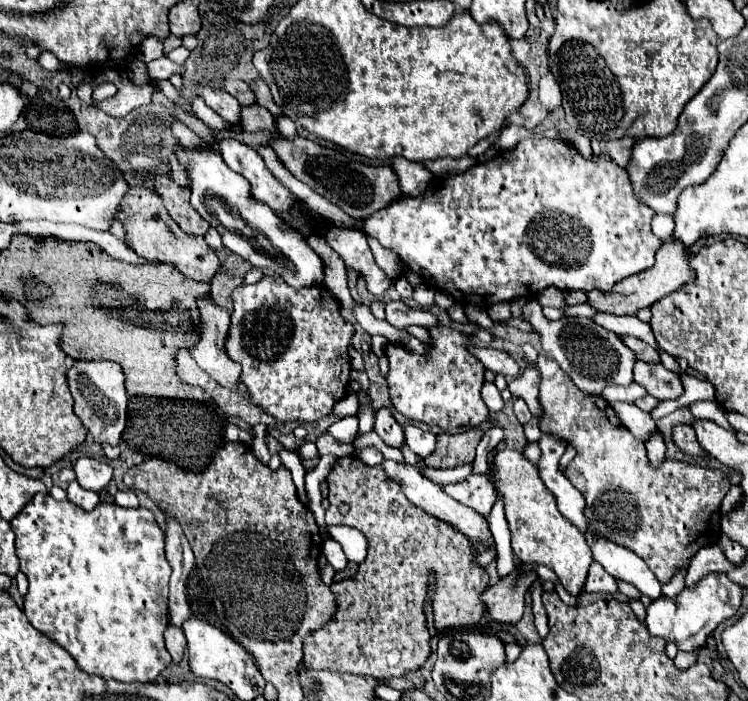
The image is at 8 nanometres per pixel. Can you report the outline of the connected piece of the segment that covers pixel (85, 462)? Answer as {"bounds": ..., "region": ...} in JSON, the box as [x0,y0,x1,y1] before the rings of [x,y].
{"bounds":[73,457,113,493],"region":[[[79,457],[73,469],[75,469],[77,481],[81,483],[81,487],[95,491],[95,493],[107,487],[107,483],[113,479],[113,467],[93,457]]]}

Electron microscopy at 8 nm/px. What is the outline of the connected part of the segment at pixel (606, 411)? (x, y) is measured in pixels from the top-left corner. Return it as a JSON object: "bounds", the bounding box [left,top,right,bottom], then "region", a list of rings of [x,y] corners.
{"bounds":[537,355,731,583],"region":[[[541,355],[537,369],[541,371],[541,433],[561,437],[575,447],[577,455],[565,469],[565,477],[583,493],[587,501],[585,515],[593,531],[635,551],[655,577],[667,583],[679,565],[689,565],[693,553],[717,543],[721,529],[713,529],[715,519],[719,521],[719,505],[731,487],[729,475],[721,469],[675,459],[665,459],[659,467],[649,465],[643,441],[637,441],[621,425],[603,397],[579,391],[549,357]]]}

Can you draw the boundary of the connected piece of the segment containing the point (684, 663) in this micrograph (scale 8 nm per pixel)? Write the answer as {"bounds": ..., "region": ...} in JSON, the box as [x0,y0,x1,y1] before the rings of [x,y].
{"bounds":[673,651,701,669],"region":[[[679,651],[673,661],[675,661],[675,665],[677,665],[679,669],[687,669],[687,667],[691,667],[691,665],[697,661],[699,655],[701,655],[701,651],[697,651],[697,653],[683,653],[683,651]]]}

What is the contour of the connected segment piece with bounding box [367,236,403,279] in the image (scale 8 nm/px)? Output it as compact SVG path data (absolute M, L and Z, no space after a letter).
M368 236L367 240L373 255L375 255L377 265L385 271L385 275L387 275L387 277L393 277L393 279L399 277L399 275L403 273L403 267L401 267L399 257L397 257L393 251L381 247L380 243L376 239Z

